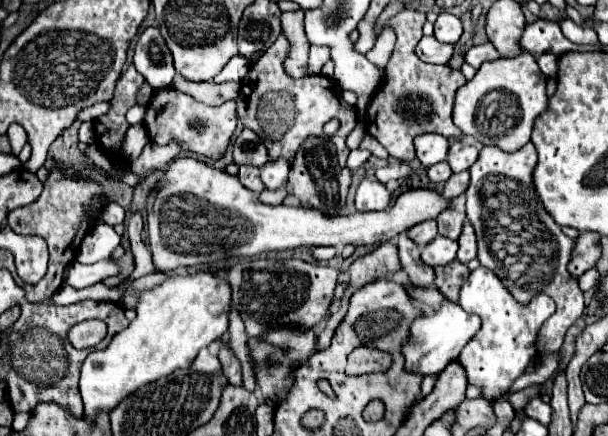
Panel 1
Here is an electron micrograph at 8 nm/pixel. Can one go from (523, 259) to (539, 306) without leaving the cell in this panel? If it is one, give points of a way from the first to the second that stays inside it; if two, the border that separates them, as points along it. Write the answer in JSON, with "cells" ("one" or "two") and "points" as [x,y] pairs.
{"cells":"two","points":[[503,285],[520,305],[530,304],[530,301],[539,294],[544,294],[554,300],[556,310],[553,315],[550,315],[542,323],[537,334]]}

